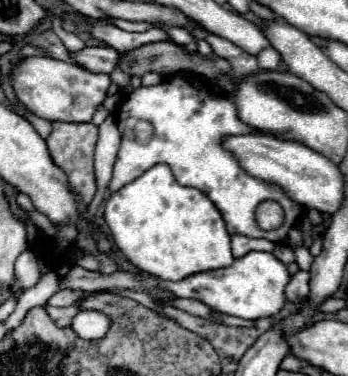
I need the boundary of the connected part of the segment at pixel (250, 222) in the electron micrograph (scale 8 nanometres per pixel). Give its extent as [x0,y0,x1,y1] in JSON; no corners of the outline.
[110,79,304,243]

